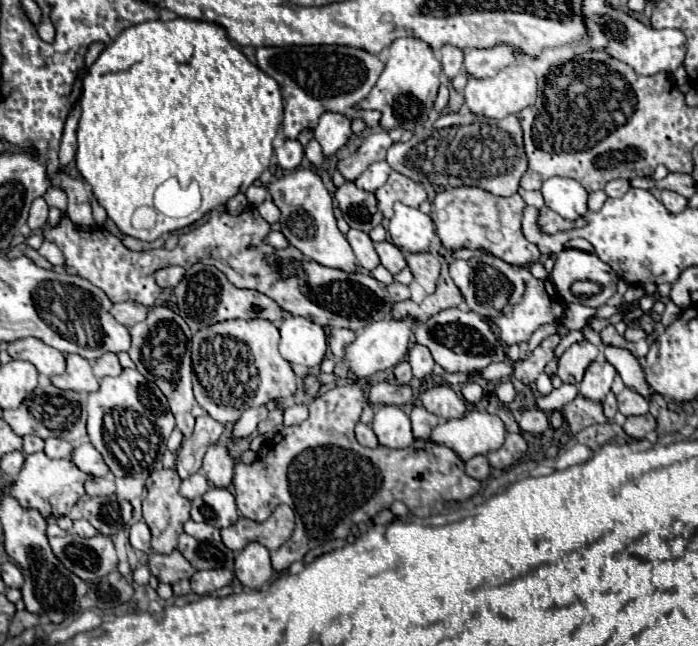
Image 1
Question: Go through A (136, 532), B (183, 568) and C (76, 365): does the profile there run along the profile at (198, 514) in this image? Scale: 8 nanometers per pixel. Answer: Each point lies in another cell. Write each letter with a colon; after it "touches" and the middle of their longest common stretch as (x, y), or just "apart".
A: apart
B: apart
C: apart

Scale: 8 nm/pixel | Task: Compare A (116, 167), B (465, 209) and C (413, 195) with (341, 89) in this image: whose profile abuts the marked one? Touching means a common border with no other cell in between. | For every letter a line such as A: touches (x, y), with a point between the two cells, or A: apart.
A: touches (279, 88)
B: apart
C: apart

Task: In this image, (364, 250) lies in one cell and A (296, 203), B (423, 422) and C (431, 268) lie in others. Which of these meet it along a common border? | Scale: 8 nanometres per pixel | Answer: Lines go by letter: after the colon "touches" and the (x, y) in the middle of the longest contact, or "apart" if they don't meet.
A: touches (353, 252)
B: apart
C: apart

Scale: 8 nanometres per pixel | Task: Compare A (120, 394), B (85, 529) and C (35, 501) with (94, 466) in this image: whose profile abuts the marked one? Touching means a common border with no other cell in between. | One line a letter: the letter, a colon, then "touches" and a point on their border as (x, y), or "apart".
A: touches (101, 455)
B: apart
C: touches (78, 468)

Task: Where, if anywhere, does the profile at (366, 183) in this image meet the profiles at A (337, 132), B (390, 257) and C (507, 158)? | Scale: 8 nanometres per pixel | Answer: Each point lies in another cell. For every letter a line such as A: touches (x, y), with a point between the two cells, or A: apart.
A: apart
B: apart
C: touches (388, 164)

